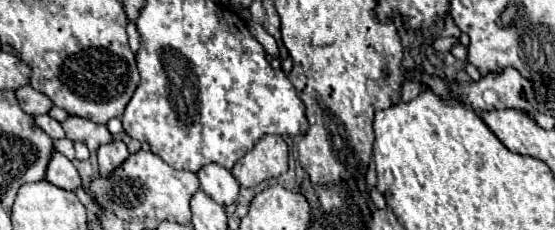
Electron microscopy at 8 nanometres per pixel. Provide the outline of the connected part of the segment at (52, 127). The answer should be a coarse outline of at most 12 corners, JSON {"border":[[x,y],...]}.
{"border":[[48,114],[34,118],[52,140],[64,138],[60,122]]}

